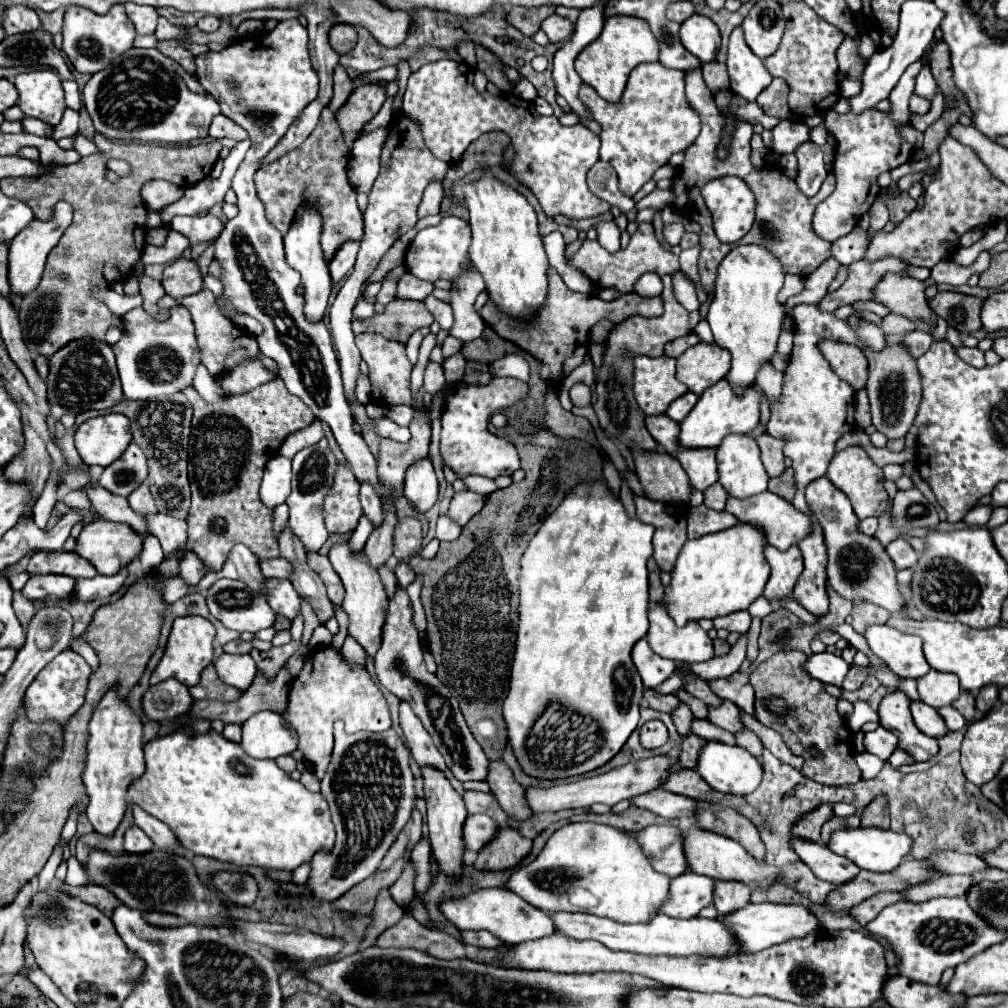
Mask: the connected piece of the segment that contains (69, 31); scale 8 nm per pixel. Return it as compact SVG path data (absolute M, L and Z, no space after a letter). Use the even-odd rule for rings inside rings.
M114 5L106 15L98 15L84 7L70 7L64 15L64 45L62 51L72 61L76 71L80 73L98 73L108 67L116 57L126 53L132 47L136 29L134 23L124 13L124 5Z

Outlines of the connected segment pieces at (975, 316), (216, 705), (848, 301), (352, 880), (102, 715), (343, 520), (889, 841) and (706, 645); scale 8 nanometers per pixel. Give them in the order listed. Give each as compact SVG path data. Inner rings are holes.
M940 291L936 297L928 299L930 307L956 331L976 331L982 327L980 323L980 307L982 299L954 293L954 291Z
M283 666L275 679L268 680L257 671L255 678L246 693L234 701L196 701L190 715L204 719L222 719L224 723L242 725L248 717L260 709L282 711L286 707L286 697L290 689L290 673Z
M890 255L886 259L882 257L882 259L870 261L870 263L868 263L868 259L856 261L850 265L850 275L844 281L844 285L840 289L828 293L816 307L822 311L834 311L836 307L852 305L854 301L860 301L860 299L868 301L870 289L874 289L876 281L888 271L902 275L904 263L896 257L890 257Z
M336 721L334 725L334 753L332 761L326 769L326 775L322 779L320 795L328 801L332 821L336 825L336 843L330 851L318 851L310 865L310 879L308 885L316 899L332 901L342 897L348 889L352 889L356 883L366 879L374 873L374 869L382 863L384 855L388 853L390 845L396 841L402 827L408 823L414 807L416 807L416 787L414 787L414 775L410 771L410 751L398 737L394 729L382 731L382 733L370 733L370 731L358 731L358 733L346 733L344 723Z
M110 689L102 701L98 703L92 721L90 721L90 739L88 739L88 763L84 773L84 785L86 793L90 797L86 815L92 823L92 827L98 833L112 835L118 827L126 807L128 807L128 795L126 789L134 781L134 777L140 777L146 767L144 751L142 751L142 721L130 707L126 699L120 697L120 693Z
M338 467L334 487L324 499L324 523L328 531L348 533L356 527L362 507L359 499L360 483L351 469Z
M846 827L846 829L838 829L830 835L828 849L850 859L860 869L892 871L910 853L910 837L904 833L894 833L890 829L878 829L878 827L856 827L856 829Z
M656 603L648 611L648 643L654 653L680 663L698 663L714 657L712 639L698 623L678 627L670 617L666 603Z

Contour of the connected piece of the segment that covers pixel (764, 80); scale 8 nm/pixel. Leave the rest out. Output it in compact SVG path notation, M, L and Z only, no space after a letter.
M736 27L730 35L726 65L732 93L740 95L746 101L756 101L758 93L766 89L772 81L772 75L764 67L762 59L756 57L752 49L746 45L742 27Z

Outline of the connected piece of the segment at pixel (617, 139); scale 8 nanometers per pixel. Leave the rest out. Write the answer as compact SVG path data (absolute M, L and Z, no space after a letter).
M658 61L656 63L642 63L632 69L626 91L624 91L620 103L616 103L616 105L604 101L590 85L582 85L580 99L592 111L594 119L602 125L600 159L612 163L612 167L618 173L620 191L628 197L632 197L646 181L650 181L654 171L668 163L672 153L684 151L694 141L694 137L698 137L698 131L700 131L700 119L692 111L692 107L686 103L686 97L684 97L684 73L678 69L668 69Z

